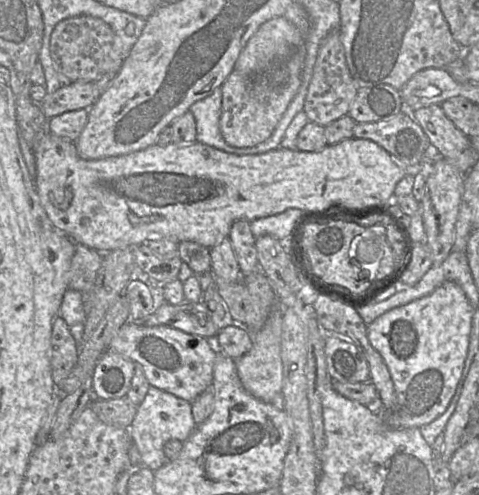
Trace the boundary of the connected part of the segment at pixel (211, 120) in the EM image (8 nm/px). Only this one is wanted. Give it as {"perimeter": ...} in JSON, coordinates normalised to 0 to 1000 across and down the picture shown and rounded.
{"perimeter":[[[461,174],[443,190],[401,210],[395,222],[409,246],[409,285],[474,309],[524,313],[518,297],[484,297],[470,287],[457,259],[461,214]]]}

